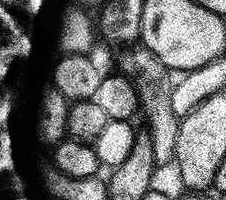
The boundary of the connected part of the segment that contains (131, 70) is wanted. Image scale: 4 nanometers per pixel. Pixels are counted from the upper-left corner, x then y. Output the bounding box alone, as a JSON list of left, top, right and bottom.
[119,43,180,166]

